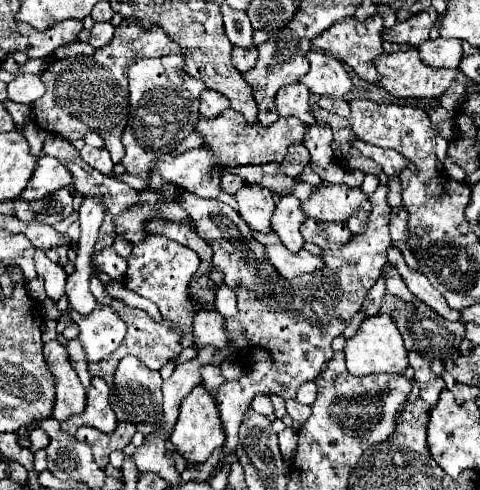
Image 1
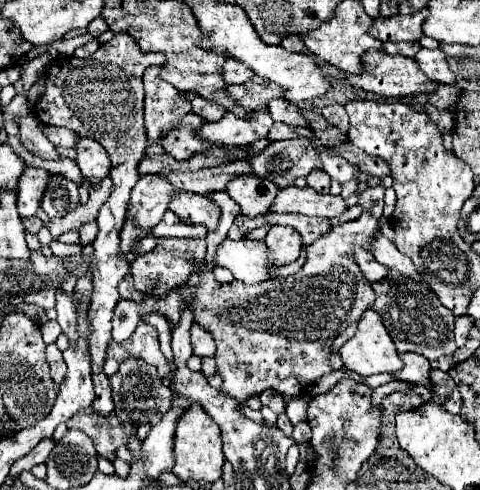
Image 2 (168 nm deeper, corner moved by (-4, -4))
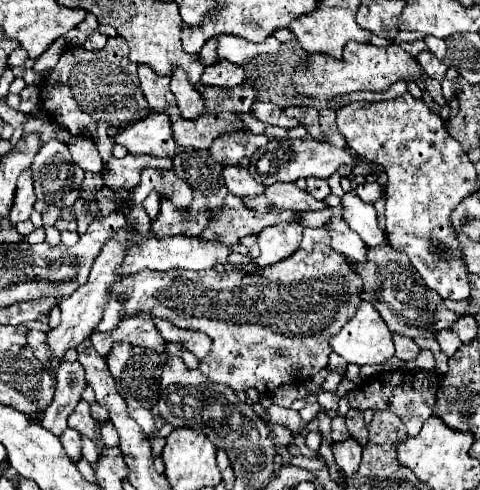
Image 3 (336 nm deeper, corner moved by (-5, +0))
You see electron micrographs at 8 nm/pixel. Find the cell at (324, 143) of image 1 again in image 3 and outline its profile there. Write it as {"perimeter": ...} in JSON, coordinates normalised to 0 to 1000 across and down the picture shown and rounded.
{"perimeter":[[[642,361],[642,365],[638,365],[638,373],[642,373],[638,390],[642,390],[642,394],[654,402],[654,406],[663,406],[663,410],[675,410],[675,406],[688,398],[688,382],[683,382],[683,373],[679,373],[675,365]]]}

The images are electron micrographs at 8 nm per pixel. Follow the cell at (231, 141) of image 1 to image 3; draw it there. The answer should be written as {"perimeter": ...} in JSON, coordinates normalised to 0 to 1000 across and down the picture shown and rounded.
{"perimeter":[[[317,231],[304,243],[283,247],[267,263],[238,276],[238,288],[263,300],[271,316],[363,320],[367,312],[367,288],[342,231]]]}

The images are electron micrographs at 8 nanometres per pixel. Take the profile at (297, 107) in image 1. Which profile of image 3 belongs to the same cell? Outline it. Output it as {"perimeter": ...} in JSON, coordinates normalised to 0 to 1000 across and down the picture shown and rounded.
{"perimeter":[[[533,206],[525,210],[525,235],[538,243],[538,247],[550,247],[558,255],[571,255],[571,259],[592,259],[592,263],[608,263],[621,255],[617,243],[604,243],[592,235],[592,227],[571,214],[571,210],[546,210],[546,206]]]}

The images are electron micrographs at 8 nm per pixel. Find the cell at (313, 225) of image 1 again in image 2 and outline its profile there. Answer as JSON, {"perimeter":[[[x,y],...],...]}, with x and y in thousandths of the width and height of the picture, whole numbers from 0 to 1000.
{"perimeter":[[[560,435],[556,443],[540,443],[540,447],[510,447],[506,463],[494,463],[485,459],[477,467],[477,484],[481,488],[502,488],[515,471],[531,467],[531,463],[544,463],[544,459],[602,459],[610,467],[623,471],[623,480],[631,484],[631,496],[635,500],[648,500],[660,484],[673,484],[690,471],[690,455],[685,447],[673,447],[673,443],[640,443],[640,439],[577,439],[577,435]]]}

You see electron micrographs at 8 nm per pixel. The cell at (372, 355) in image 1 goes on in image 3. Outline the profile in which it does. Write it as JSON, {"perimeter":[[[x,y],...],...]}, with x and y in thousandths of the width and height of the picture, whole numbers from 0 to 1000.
{"perimeter":[[[754,614],[742,643],[688,692],[688,708],[725,741],[742,745],[800,741],[821,724],[817,680],[767,614]]]}

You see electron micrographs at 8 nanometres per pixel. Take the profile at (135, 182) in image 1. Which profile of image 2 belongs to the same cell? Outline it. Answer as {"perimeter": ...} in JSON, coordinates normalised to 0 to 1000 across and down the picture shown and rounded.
{"perimeter":[[[365,386],[365,402],[352,414],[352,427],[390,455],[423,459],[435,471],[448,471],[456,463],[460,427],[427,398],[406,398],[381,386]]]}

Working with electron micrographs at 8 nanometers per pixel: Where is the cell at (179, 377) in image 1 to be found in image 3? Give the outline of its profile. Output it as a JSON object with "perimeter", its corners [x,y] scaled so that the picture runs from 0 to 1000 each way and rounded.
{"perimeter":[[[171,888],[171,929],[179,933],[183,945],[192,945],[192,949],[200,945],[200,904],[175,888]]]}

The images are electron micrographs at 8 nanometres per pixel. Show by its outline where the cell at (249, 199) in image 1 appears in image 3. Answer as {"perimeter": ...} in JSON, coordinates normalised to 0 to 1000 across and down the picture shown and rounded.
{"perimeter":[[[475,337],[463,345],[463,357],[471,365],[471,382],[483,398],[496,402],[533,402],[550,390],[550,378],[542,378],[525,357],[517,353],[513,341],[500,337]]]}

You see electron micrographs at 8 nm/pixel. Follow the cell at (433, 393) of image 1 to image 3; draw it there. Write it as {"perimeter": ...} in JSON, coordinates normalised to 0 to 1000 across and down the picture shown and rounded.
{"perimeter":[[[829,680],[821,684],[821,704],[825,704],[825,729],[838,733],[838,737],[863,733],[875,716],[875,708],[858,692],[850,692],[842,684],[829,684]]]}

